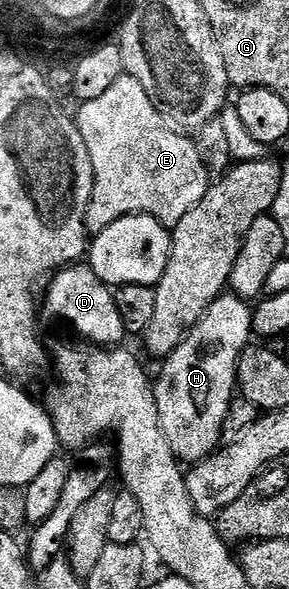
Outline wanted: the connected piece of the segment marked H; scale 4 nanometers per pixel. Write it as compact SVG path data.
M225 291L215 298L211 307L207 307L203 319L199 319L197 326L185 336L183 343L179 343L176 351L164 358L162 365L165 366L161 369L161 378L158 381L156 378L155 390L163 433L179 462L205 461L222 444L223 419L227 419L227 411L237 387L237 364L241 352L251 344L253 336L253 309L250 302L232 291Z

